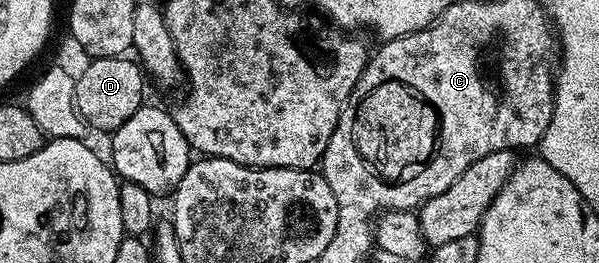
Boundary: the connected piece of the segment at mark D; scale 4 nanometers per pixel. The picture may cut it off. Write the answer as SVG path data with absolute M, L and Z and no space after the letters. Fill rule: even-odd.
M126 55L121 56L97 56L83 68L83 73L75 76L75 106L79 112L80 118L87 125L88 129L104 134L110 134L118 130L121 126L125 126L125 122L129 122L129 118L133 118L133 114L137 114L139 108L144 107L143 100L143 80L145 81L145 73L134 59L127 60Z

